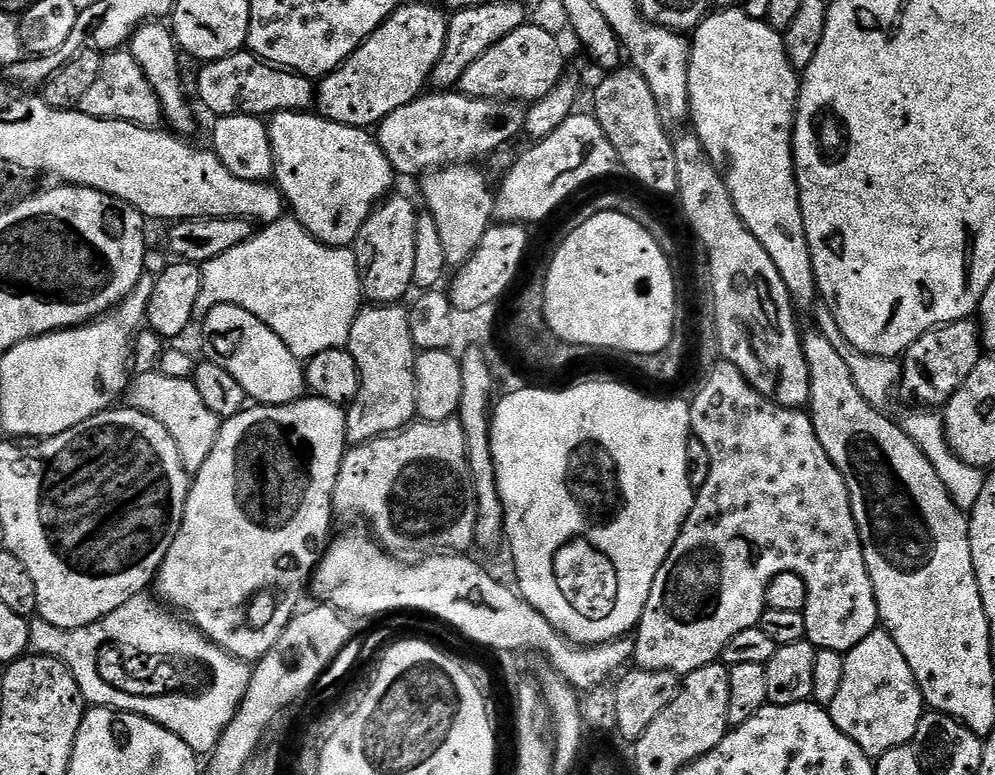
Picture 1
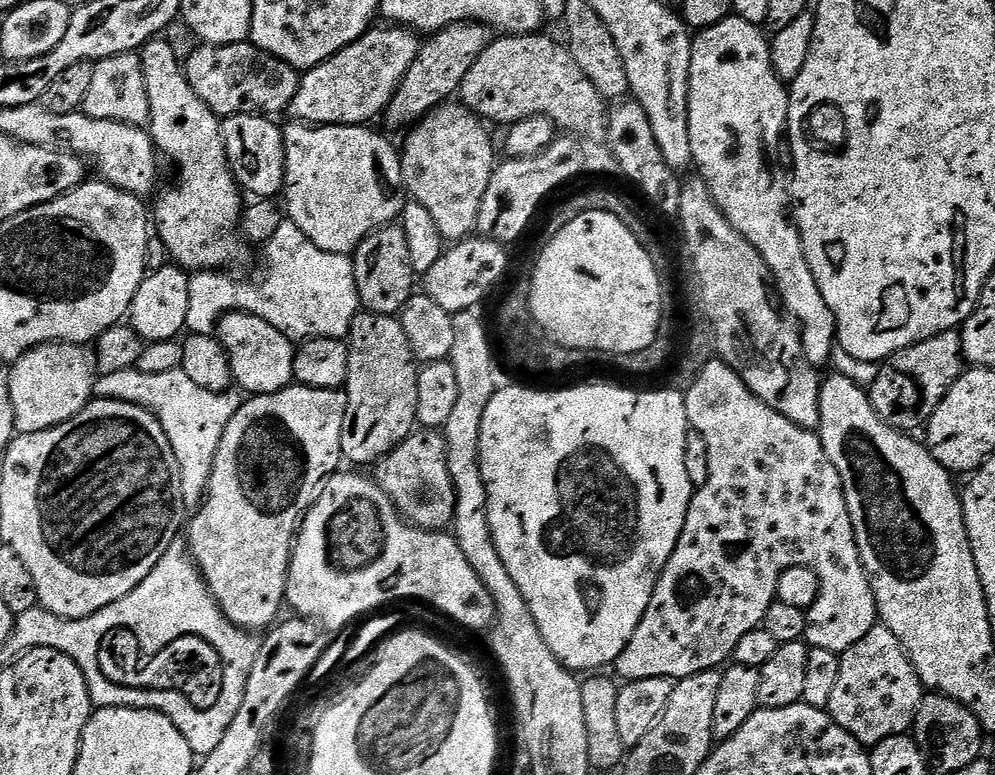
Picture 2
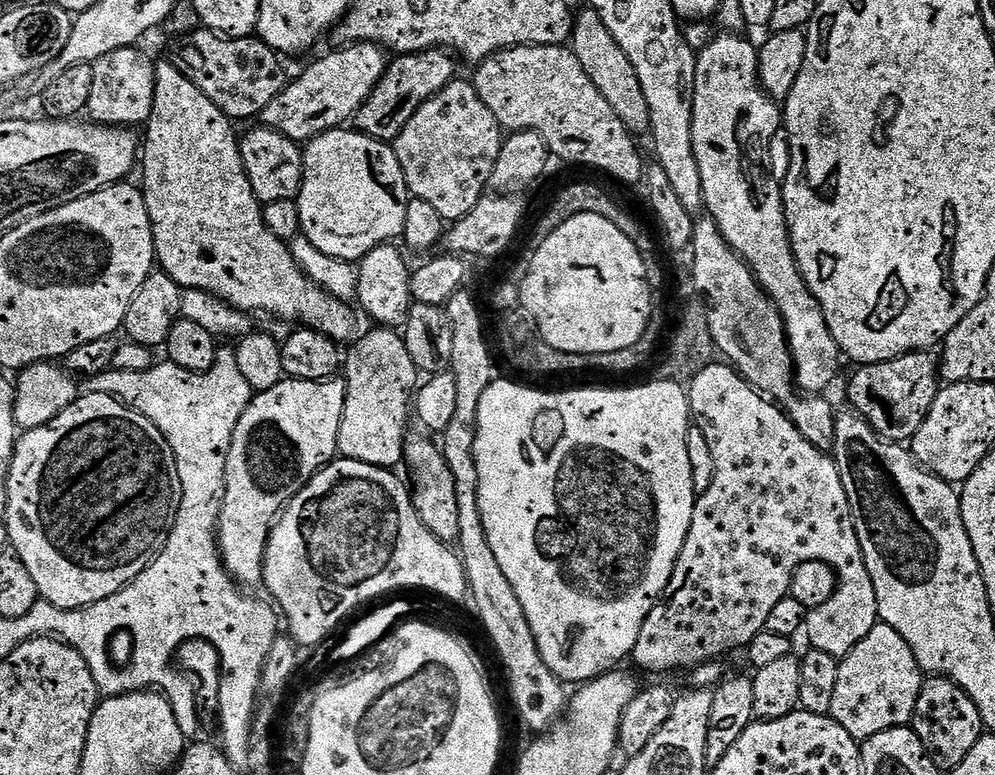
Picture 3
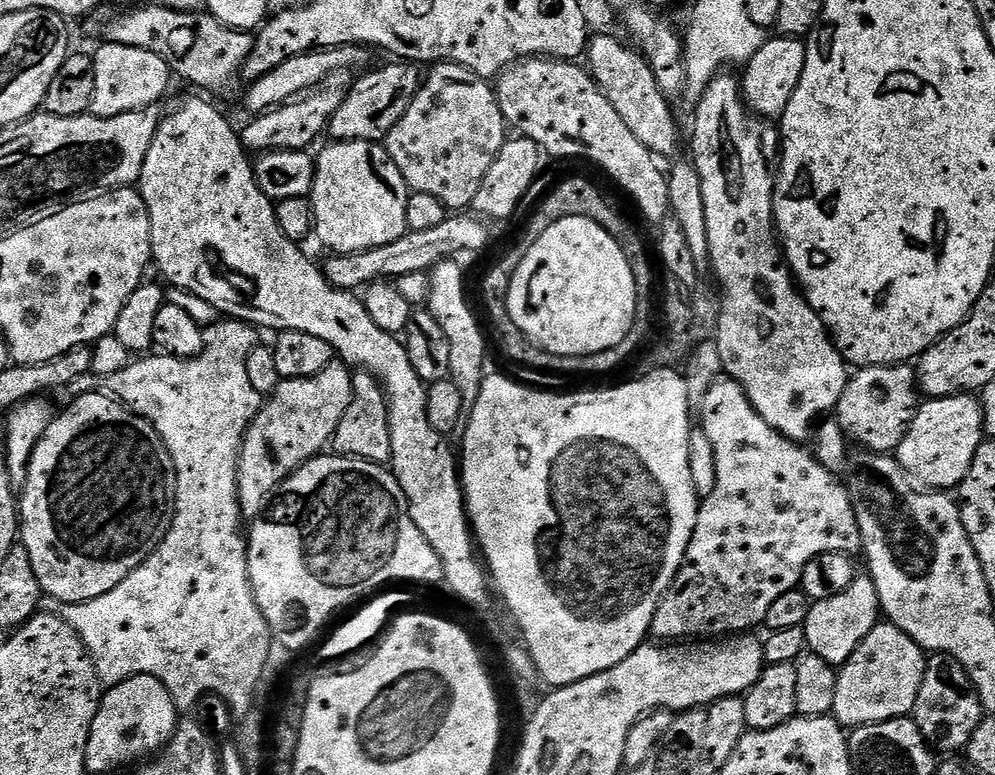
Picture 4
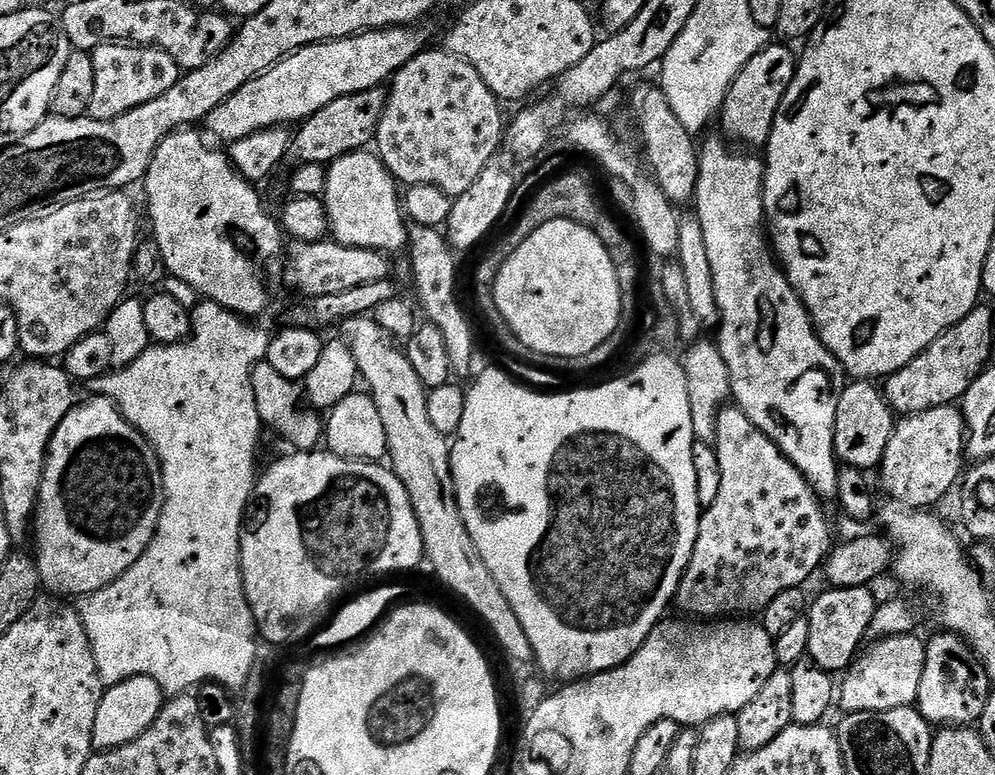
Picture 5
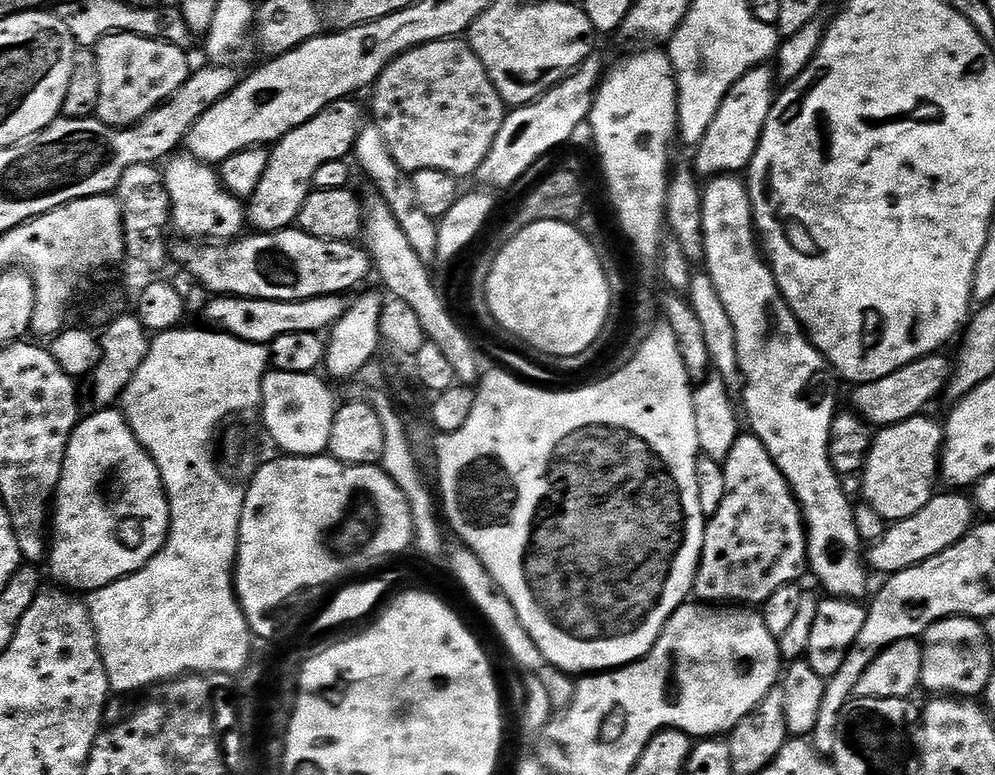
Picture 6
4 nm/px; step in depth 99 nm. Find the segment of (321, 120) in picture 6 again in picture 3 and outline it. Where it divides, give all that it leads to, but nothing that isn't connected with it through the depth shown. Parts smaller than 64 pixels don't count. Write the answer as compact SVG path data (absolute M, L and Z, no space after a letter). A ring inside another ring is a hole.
M427 48L425 52L400 54L395 59L389 63L378 86L372 91L370 98L366 98L366 102L354 117L355 131L385 142L396 141L398 134L402 134L406 122L414 118L418 106L422 106L431 96L438 94L438 90L442 90L458 76L457 57L443 48Z

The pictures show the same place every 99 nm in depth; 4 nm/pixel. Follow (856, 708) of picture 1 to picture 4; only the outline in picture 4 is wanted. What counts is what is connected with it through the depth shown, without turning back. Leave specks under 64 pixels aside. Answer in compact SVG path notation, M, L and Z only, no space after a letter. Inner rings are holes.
M878 622L848 660L839 665L838 690L834 690L831 715L845 730L911 717L916 710L918 690L922 690L927 665L924 649L898 630L898 626Z

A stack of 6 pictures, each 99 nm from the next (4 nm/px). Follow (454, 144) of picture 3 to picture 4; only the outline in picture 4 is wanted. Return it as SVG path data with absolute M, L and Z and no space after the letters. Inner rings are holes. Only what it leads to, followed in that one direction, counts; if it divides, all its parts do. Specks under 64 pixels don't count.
M439 63L429 72L432 73L423 77L418 94L414 94L414 102L410 102L406 114L398 118L398 126L382 143L412 192L434 194L449 210L468 210L482 186L482 178L486 178L486 170L490 170L504 145L504 115L496 101L495 87L466 66Z

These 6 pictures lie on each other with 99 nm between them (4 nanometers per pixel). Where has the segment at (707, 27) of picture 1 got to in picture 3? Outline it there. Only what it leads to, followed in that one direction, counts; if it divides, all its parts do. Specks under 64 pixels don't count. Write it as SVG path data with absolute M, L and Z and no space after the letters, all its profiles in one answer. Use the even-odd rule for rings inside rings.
M720 36L717 40L712 40L704 49L699 49L696 57L696 77L694 78L694 102L692 103L692 129L694 130L694 158L698 158L698 170L702 174L702 190L704 191L704 206L707 215L718 226L722 238L742 257L749 268L756 275L756 280L760 288L771 296L772 301L776 303L780 310L780 317L784 320L784 331L788 334L788 348L792 351L792 363L794 365L794 380L797 385L800 384L805 393L820 394L832 384L832 379L836 376L836 371L840 368L842 353L840 347L836 345L834 334L830 334L830 326L822 314L820 304L812 296L812 291L808 288L808 283L804 281L804 275L796 265L796 255L792 249L792 239L788 233L788 219L784 213L784 193L782 191L781 181L778 176L772 173L772 139L782 132L782 108L777 101L765 92L764 87L760 85L760 53L757 45L751 44L748 40L743 40L740 36Z

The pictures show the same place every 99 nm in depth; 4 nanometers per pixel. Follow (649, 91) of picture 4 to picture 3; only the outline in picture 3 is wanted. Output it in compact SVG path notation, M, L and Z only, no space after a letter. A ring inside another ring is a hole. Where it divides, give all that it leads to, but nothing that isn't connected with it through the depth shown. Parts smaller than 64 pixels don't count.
M585 7L583 11L584 13L581 16L579 13L574 20L574 31L570 41L572 53L578 58L578 62L582 62L582 70L590 74L590 82L598 86L598 94L602 94L602 98L610 102L614 114L622 118L628 131L633 134L647 133L652 126L650 106L646 106L646 94L642 94L642 82L638 82L638 74L634 74L630 58L626 58L622 46L614 42L614 34L606 30L600 13L590 7Z

